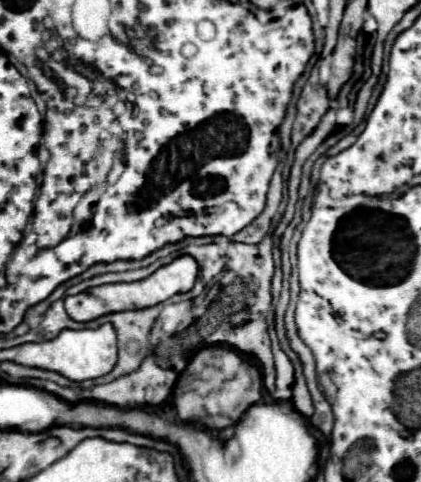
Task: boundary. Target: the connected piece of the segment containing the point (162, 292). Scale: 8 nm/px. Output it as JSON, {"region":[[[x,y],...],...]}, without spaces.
{"region":[[[182,255],[178,259],[174,259],[170,265],[160,267],[156,273],[152,273],[150,277],[142,279],[142,281],[134,281],[134,283],[112,283],[112,285],[100,285],[100,287],[92,287],[84,293],[72,295],[64,299],[64,307],[66,313],[70,315],[70,319],[74,321],[92,321],[98,319],[102,315],[108,313],[116,313],[116,311],[130,311],[130,309],[146,309],[152,305],[158,305],[166,299],[170,299],[172,295],[178,293],[188,293],[194,287],[196,281],[196,273],[198,273],[198,265],[190,255]]]}

